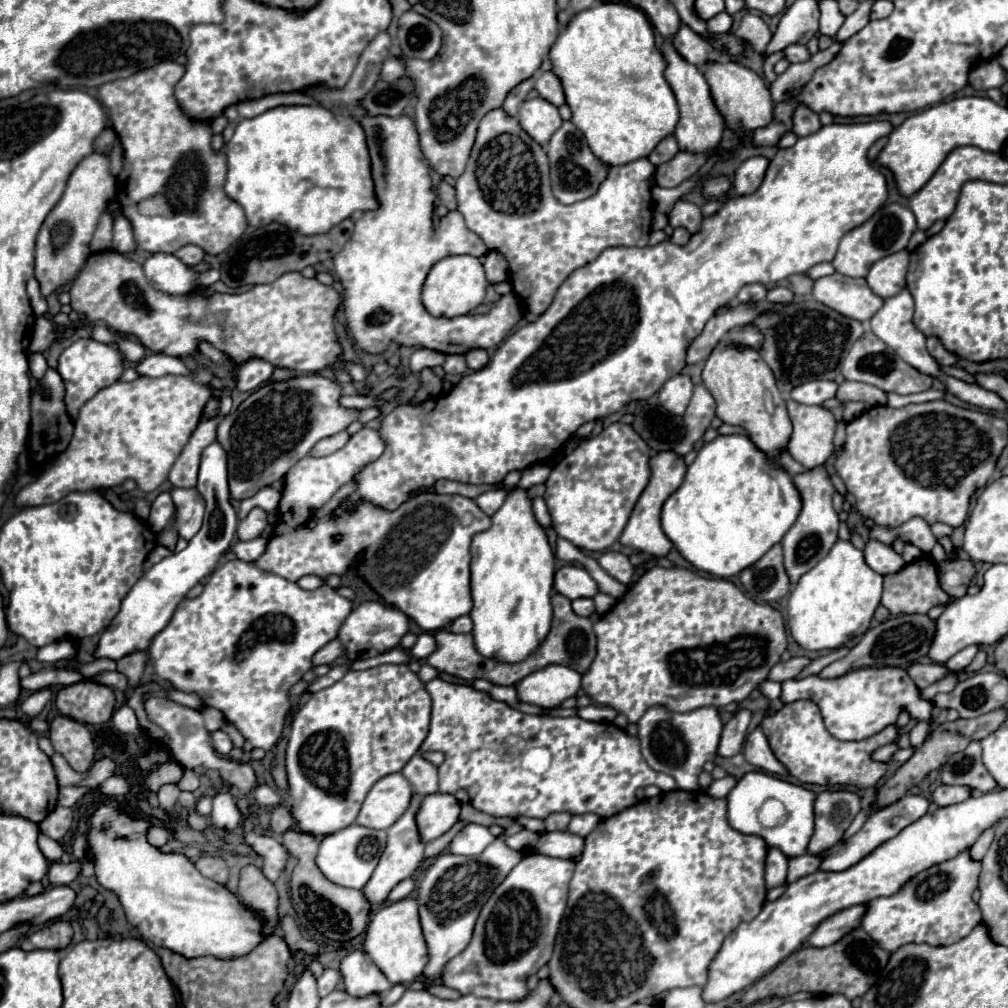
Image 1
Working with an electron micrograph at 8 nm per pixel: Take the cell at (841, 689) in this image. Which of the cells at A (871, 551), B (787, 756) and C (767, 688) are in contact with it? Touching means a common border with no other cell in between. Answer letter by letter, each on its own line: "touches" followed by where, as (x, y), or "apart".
A: apart
B: touches (827, 728)
C: touches (781, 690)

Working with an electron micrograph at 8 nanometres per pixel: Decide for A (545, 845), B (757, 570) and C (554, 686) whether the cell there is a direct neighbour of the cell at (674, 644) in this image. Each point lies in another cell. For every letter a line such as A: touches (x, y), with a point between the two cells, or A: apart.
A: apart
B: touches (762, 601)
C: touches (580, 683)

